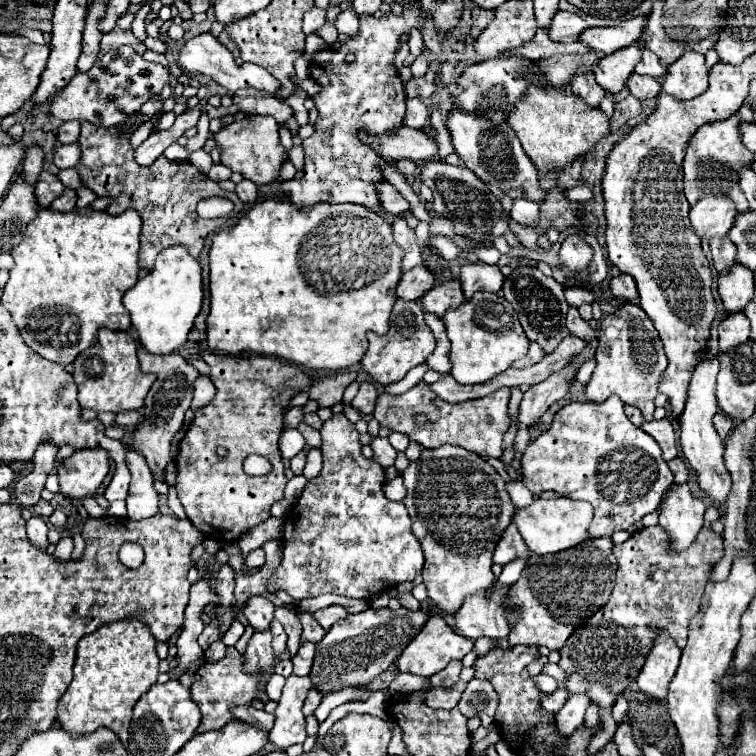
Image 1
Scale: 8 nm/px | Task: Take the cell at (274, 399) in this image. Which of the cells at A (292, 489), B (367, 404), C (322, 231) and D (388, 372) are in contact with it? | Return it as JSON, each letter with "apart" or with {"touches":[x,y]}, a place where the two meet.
{"A":{"touches":[284,489]},"B":"apart","C":{"touches":[293,363]},"D":"apart"}

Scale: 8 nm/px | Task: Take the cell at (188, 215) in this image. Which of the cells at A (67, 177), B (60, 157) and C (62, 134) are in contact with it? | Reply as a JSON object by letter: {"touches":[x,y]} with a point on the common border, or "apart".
{"A":{"touches":[80,175]},"B":{"touches":[80,154]},"C":{"touches":[79,132]}}

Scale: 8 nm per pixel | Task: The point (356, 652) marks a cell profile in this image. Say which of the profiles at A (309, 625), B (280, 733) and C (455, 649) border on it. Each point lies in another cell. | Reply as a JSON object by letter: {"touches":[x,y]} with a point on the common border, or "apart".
{"A":{"touches":[322,637]},"B":{"touches":[310,681]},"C":{"touches":[413,638]}}

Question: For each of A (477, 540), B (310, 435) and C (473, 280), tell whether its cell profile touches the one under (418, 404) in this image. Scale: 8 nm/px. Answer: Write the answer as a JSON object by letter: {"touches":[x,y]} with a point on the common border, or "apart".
{"A":{"touches":[458,446]},"B":"apart","C":"apart"}

